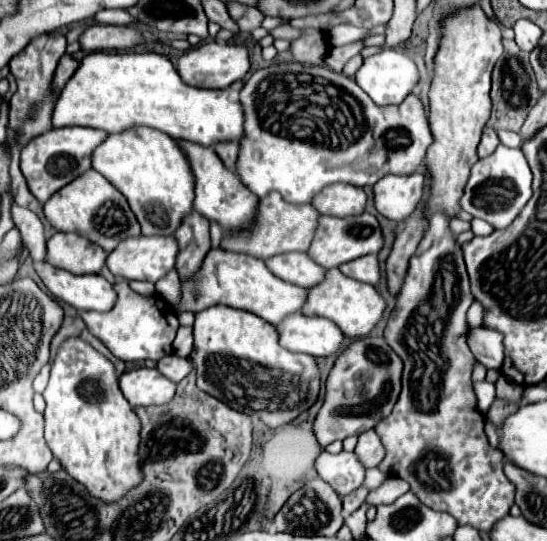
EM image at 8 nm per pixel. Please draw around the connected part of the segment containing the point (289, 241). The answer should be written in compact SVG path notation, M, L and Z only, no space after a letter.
M272 191L264 199L260 199L260 209L256 215L256 225L248 233L238 233L238 235L228 235L222 241L222 249L238 251L238 253L248 253L252 257L260 259L270 259L280 253L290 253L290 251L308 251L312 243L312 235L316 231L316 223L320 219L320 213L312 205L292 205L286 203L280 193Z

